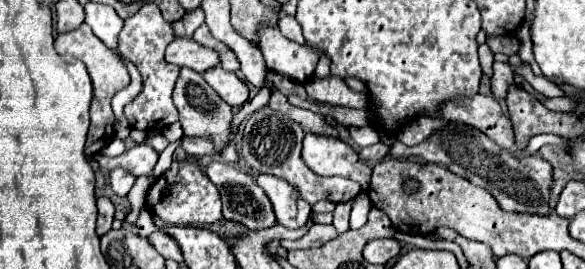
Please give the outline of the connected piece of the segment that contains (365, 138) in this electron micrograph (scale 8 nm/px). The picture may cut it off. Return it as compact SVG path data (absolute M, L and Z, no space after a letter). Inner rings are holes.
M348 126L348 132L350 132L350 138L360 146L372 146L378 142L378 132L372 130L372 126L362 126L362 128L354 128L354 126Z

